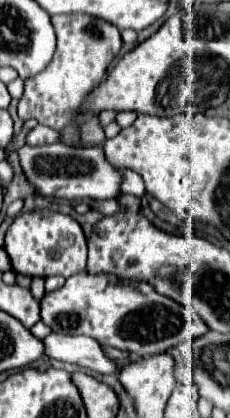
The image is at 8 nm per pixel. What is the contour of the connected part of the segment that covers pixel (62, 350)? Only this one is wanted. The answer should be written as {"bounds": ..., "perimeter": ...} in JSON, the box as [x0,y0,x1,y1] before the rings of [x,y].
{"bounds":[43,333,117,373],"perimeter":[[[53,333],[43,339],[45,355],[57,361],[75,363],[79,367],[97,371],[97,373],[115,373],[117,363],[107,359],[101,345],[95,343],[95,339],[85,335],[63,335]]]}

